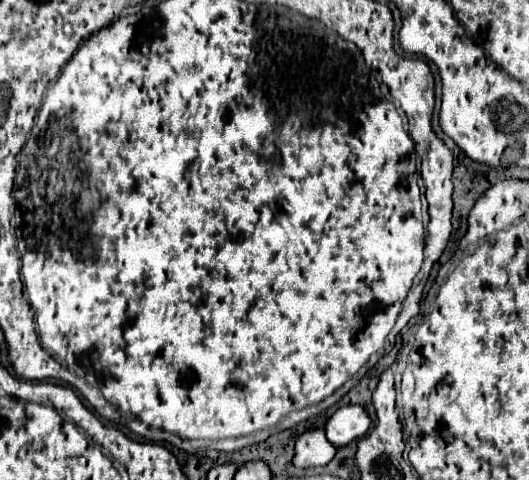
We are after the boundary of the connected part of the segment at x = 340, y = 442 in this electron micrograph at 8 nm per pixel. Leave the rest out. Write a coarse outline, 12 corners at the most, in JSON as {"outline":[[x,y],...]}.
{"outline":[[360,404],[338,408],[326,422],[326,438],[346,446],[370,428]]}

